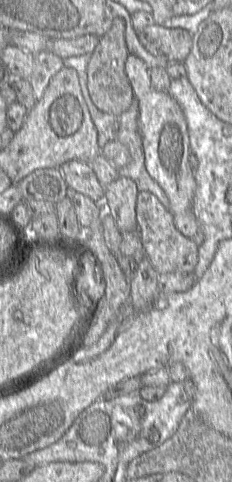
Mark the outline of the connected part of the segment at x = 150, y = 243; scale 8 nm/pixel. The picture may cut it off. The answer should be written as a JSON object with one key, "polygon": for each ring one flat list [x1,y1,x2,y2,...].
{"polygon":[[138,192,136,200,137,230,146,258,158,273,194,271,198,262,198,247,175,227,171,212,152,193]]}

